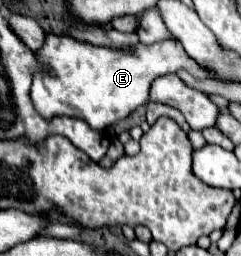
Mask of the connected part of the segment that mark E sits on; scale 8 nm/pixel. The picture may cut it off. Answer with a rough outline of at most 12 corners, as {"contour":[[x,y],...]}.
{"contour":[[47,34],[31,98],[43,118],[105,130],[151,82],[211,78],[177,40],[133,50]]}

